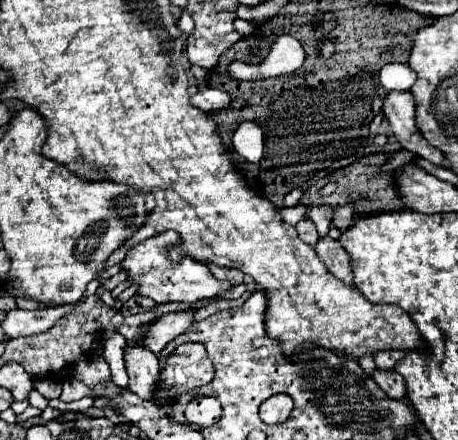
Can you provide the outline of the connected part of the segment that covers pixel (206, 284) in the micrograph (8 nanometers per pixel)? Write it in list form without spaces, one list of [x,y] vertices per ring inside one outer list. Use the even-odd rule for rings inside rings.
[[[175,231],[159,233],[151,239],[145,239],[143,243],[135,245],[127,257],[123,259],[121,267],[129,273],[129,279],[139,285],[139,293],[151,297],[155,303],[167,303],[167,301],[181,301],[181,303],[197,303],[197,301],[213,301],[217,295],[231,291],[233,287],[229,281],[219,281],[211,275],[211,271],[205,267],[205,263],[191,259],[185,255],[181,261],[169,259],[169,249],[177,247],[181,243],[179,235]]]

